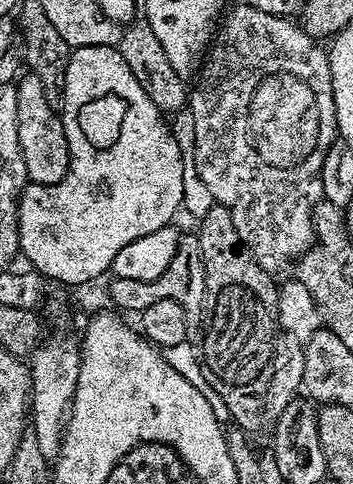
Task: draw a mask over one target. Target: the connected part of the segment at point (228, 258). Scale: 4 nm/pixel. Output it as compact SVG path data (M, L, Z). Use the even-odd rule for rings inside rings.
M215 204L213 208L208 210L201 219L197 221L196 235L200 242L200 254L204 258L204 274L206 275L206 306L202 317L202 339L200 345L202 347L202 365L204 367L203 376L207 379L208 385L212 386L216 393L220 394L224 400L224 404L230 411L230 420L243 432L250 434L258 424L258 419L263 419L264 409L266 407L266 391L272 382L272 374L274 373L274 353L276 351L276 339L274 340L274 332L279 331L278 326L278 290L279 285L274 284L275 277L271 273L266 272L256 262L256 258L246 249L240 234L236 234L236 226L232 226L232 214L222 204Z

